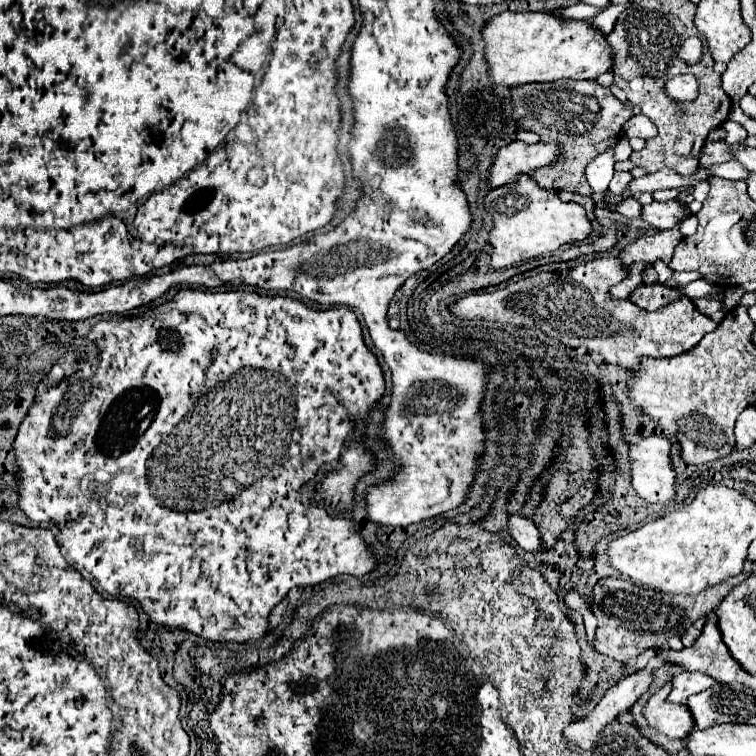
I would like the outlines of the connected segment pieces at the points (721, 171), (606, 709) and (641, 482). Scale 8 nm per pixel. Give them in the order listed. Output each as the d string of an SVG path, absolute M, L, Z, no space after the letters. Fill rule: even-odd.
M723 162L723 164L713 164L709 168L705 168L707 172L711 172L711 176L721 176L721 178L727 178L727 180L747 180L749 172L745 168L741 168L739 162Z
M639 670L619 680L605 692L605 696L601 698L601 702L595 706L593 712L589 712L581 720L571 722L563 730L563 738L581 750L591 750L599 742L601 732L613 720L617 720L625 710L629 710L637 702L637 698L649 688L651 682L653 676L647 670Z
M649 436L637 444L629 444L631 484L647 502L667 502L675 496L675 472L669 460L669 440Z

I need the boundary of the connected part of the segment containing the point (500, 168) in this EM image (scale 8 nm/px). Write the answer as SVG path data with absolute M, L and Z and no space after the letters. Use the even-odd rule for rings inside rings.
M513 140L497 150L495 160L489 168L487 184L489 188L497 188L507 182L515 182L519 174L527 174L535 168L553 164L553 160L557 160L557 154L559 154L557 144L543 144L543 142L525 144Z

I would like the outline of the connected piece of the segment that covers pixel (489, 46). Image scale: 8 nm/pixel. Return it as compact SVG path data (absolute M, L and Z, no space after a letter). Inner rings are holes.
M503 12L485 22L481 36L493 84L509 88L563 78L595 80L611 68L611 48L605 36L583 20L561 20L545 12Z

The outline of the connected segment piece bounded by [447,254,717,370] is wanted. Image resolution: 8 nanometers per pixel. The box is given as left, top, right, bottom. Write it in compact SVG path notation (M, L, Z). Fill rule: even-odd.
M611 254L605 256L597 256L589 262L577 264L573 270L569 270L569 274L563 272L535 272L529 276L523 276L521 280L511 280L505 286L501 286L499 290L493 292L477 292L477 294L469 294L459 298L457 302L449 304L450 315L455 318L477 318L477 310L487 310L487 316L491 314L491 322L499 322L499 324L511 324L517 328L529 328L529 330L541 330L547 336L559 340L563 346L567 348L585 348L591 356L601 356L605 364L615 364L621 368L635 368L639 356L675 356L681 354L689 348L693 348L703 334L711 332L717 328L717 324L703 316L691 302L691 298L681 296L673 302L669 302L667 306L661 306L655 312L647 312L639 306L635 306L633 302L627 300L619 300L615 296L609 294L609 288L613 288L615 284L619 284L621 280L627 278L627 270L625 266Z

